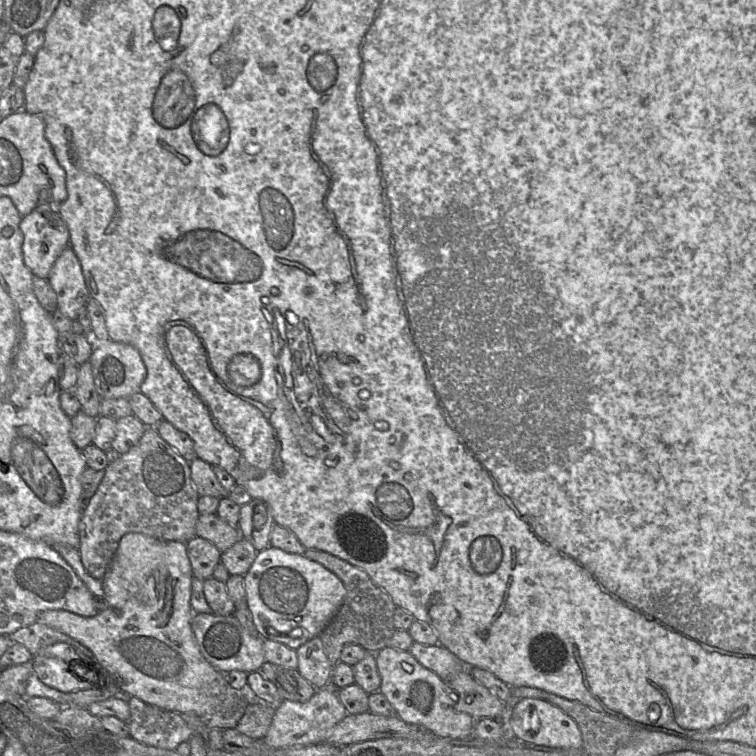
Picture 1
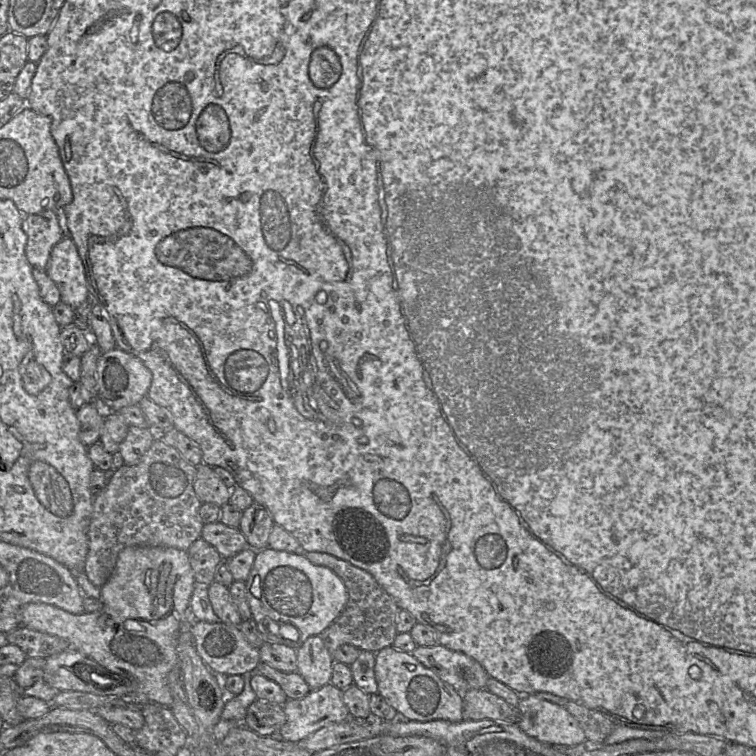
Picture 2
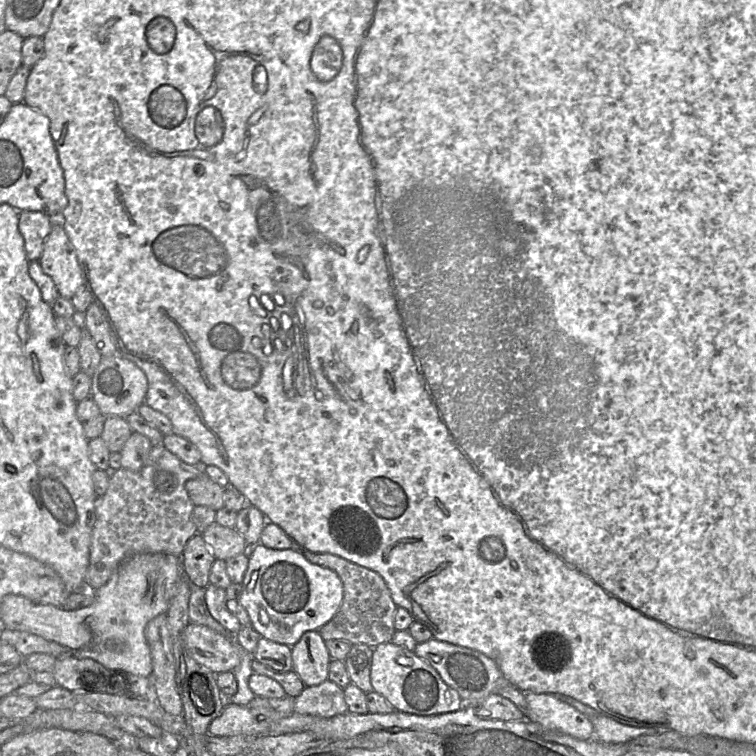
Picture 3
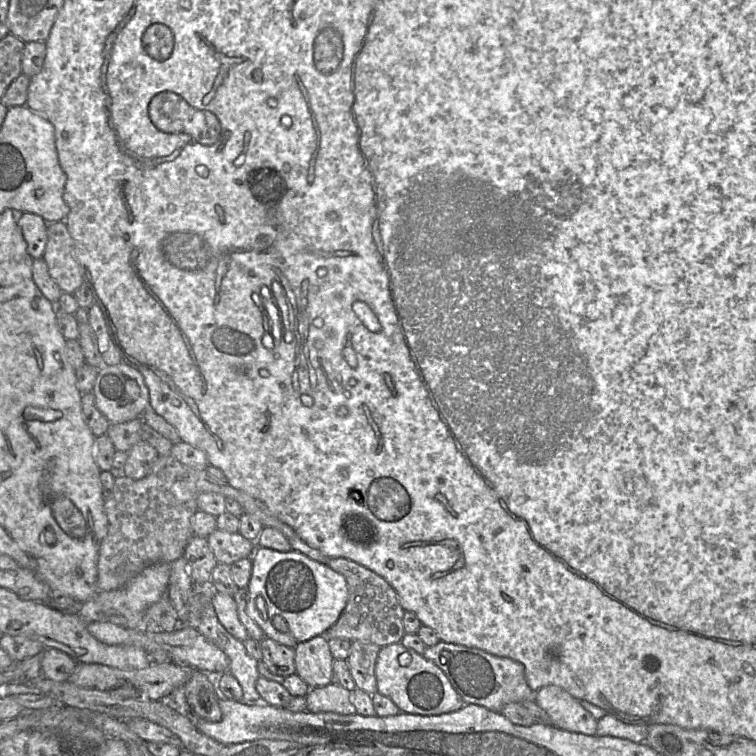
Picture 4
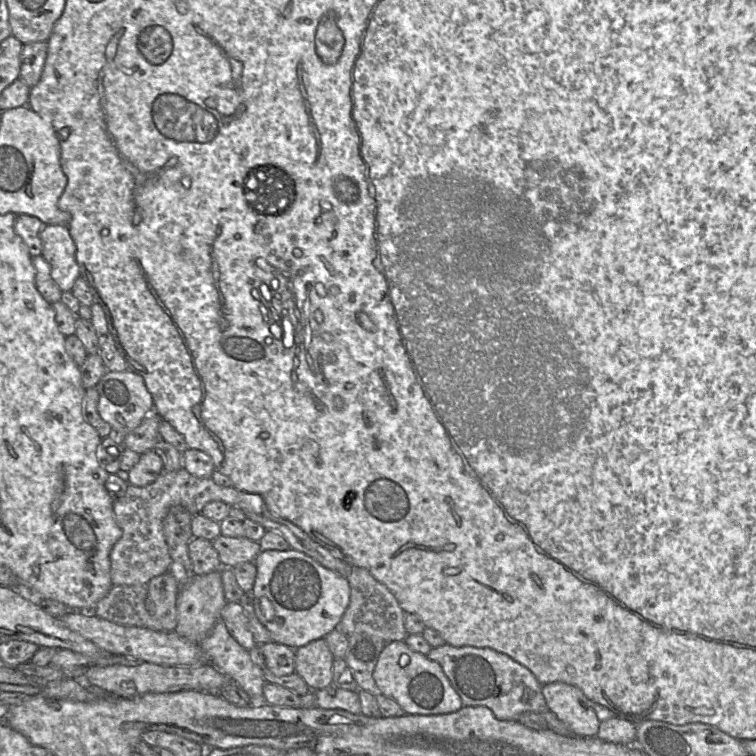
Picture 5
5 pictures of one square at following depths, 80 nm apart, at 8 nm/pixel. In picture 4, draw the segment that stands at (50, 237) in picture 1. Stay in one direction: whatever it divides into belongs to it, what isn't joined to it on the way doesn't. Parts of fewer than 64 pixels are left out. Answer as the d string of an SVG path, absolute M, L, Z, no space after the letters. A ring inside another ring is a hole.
M17 213L17 223L27 243L27 251L33 259L43 257L47 242L47 222L39 215Z

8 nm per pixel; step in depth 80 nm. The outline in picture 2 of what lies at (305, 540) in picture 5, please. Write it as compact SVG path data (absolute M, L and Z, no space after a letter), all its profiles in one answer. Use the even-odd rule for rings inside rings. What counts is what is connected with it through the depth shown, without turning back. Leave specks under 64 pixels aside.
M157 434L138 463L124 464L106 473L109 474L107 485L93 498L87 534L88 552L84 572L93 585L101 587L108 580L119 552L126 547L165 546L187 551L201 537L204 524L199 507L202 502L193 488L196 466Z

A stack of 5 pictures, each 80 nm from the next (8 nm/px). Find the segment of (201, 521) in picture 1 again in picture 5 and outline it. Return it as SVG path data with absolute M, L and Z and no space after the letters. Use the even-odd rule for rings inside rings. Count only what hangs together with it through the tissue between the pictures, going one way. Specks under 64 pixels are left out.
M220 534L212 541L223 567L233 568L244 562L253 562L261 552L259 541L247 537L228 537Z

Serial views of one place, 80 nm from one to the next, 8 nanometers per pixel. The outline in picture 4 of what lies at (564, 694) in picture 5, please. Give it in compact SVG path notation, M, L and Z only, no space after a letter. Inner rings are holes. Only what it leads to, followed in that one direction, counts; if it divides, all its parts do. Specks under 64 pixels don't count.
M549 685L535 692L533 700L549 716L551 725L563 730L596 735L597 719L568 692Z

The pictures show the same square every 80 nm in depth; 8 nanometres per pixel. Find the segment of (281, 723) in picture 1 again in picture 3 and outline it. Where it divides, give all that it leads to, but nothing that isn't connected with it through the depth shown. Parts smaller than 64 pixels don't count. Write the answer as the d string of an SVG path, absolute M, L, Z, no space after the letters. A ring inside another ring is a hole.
M328 679L317 686L305 686L294 699L294 712L324 718L344 714L348 706L343 688Z

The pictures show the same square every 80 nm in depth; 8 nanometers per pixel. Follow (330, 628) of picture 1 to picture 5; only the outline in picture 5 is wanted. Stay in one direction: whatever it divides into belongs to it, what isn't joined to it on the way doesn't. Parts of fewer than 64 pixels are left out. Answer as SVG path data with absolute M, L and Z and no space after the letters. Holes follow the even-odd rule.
M351 567L347 580L350 585L350 601L336 629L345 635L363 633L376 636L386 643L405 640L405 612L394 594L365 568Z

